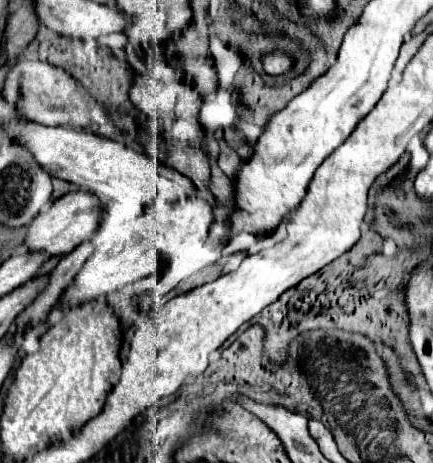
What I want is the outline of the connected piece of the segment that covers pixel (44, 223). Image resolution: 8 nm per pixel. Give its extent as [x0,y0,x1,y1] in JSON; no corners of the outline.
[24,192,104,256]

